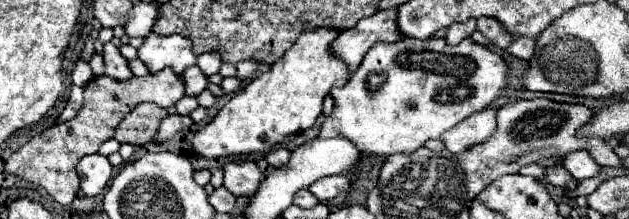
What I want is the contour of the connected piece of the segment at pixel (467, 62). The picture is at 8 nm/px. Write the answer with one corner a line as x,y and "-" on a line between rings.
403,38
393,44
375,44
367,52
357,72
351,74
349,82
341,88
331,90
335,108
325,118
319,138
347,136
361,152
371,152
379,156
409,154
421,148
425,140
439,138
443,132
457,126
467,116
485,110
499,96
505,80
505,60
483,46
473,44
471,38
461,40
457,46
445,44
443,38

